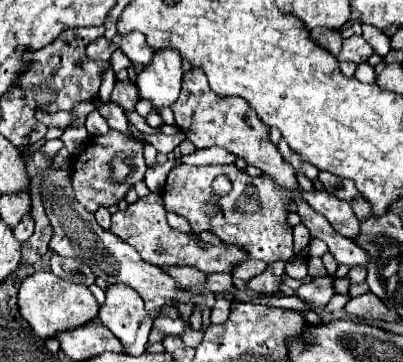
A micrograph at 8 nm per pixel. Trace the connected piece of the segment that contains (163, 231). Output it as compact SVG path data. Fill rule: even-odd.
M148 194L148 196L140 198L138 202L130 204L124 212L112 214L110 230L118 238L128 242L132 248L136 248L136 252L142 256L142 260L146 260L150 264L158 264L158 266L194 266L194 268L204 270L206 274L212 274L212 272L230 272L230 268L236 262L244 260L244 252L240 252L240 248L236 248L236 246L228 246L228 244L210 246L204 252L188 234L174 230L166 220L166 212L164 212L160 194Z

